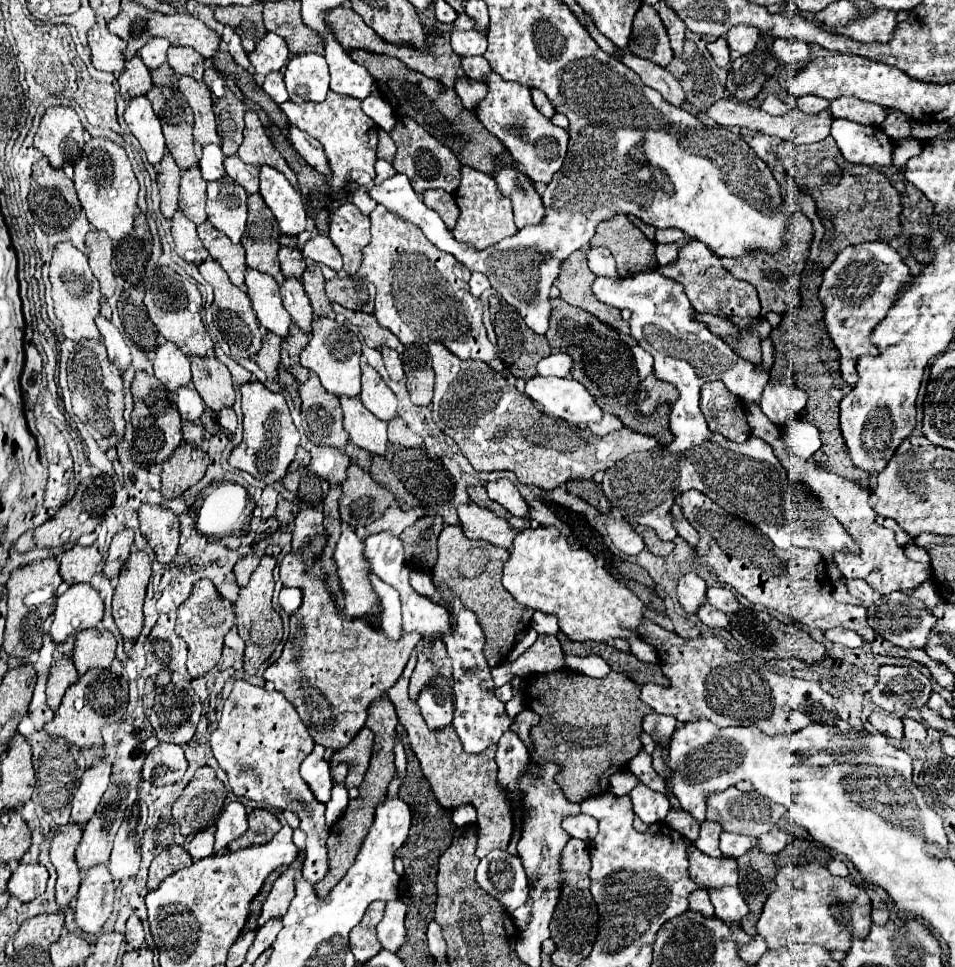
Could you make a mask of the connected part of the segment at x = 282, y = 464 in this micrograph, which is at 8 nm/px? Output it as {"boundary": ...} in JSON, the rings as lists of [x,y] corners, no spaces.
{"boundary":[[[247,382],[241,386],[243,404],[243,442],[231,452],[229,464],[237,470],[249,472],[253,478],[275,484],[281,482],[299,446],[299,432],[291,420],[289,408],[281,394],[269,392],[261,382]]]}

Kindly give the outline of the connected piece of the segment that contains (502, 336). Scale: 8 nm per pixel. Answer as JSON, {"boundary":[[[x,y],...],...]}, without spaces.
{"boundary":[[[495,294],[495,296],[489,298],[489,306],[491,306],[491,322],[493,322],[493,328],[495,328],[495,334],[497,334],[497,348],[499,348],[497,356],[503,362],[503,366],[513,376],[523,378],[523,380],[529,380],[529,378],[537,376],[537,362],[541,358],[545,358],[547,354],[551,354],[547,338],[535,334],[523,322],[523,318],[519,316],[519,312],[511,304],[507,304],[499,294]]]}

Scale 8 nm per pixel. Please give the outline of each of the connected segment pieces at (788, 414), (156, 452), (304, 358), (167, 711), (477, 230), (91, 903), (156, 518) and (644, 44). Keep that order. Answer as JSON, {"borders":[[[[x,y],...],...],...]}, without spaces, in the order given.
{"borders":[[[[787,376],[777,384],[769,382],[765,386],[759,408],[775,426],[783,426],[787,420],[791,420],[803,410],[805,402],[807,394],[799,390],[795,382],[791,382],[791,376]]],[[[141,370],[137,372],[131,390],[135,398],[135,410],[131,414],[131,422],[135,428],[133,448],[131,448],[133,462],[141,468],[147,468],[151,464],[161,464],[181,444],[181,416],[179,416],[179,410],[175,410],[173,394],[157,378]]],[[[313,318],[313,338],[307,348],[301,352],[301,364],[319,376],[327,392],[335,396],[357,398],[361,394],[361,342],[349,332],[343,324],[337,324],[331,318]]],[[[161,670],[155,676],[157,696],[151,714],[151,726],[159,742],[187,744],[201,716],[201,702],[193,690],[181,690],[171,682],[171,672]]],[[[461,166],[461,184],[455,190],[455,202],[461,214],[451,234],[455,240],[463,244],[471,244],[475,250],[485,250],[517,232],[513,224],[511,202],[505,196],[501,196],[495,180],[489,174],[483,174],[471,166]]],[[[95,866],[85,874],[75,900],[75,922],[81,932],[97,934],[103,928],[111,916],[113,894],[113,878],[107,866]]],[[[143,504],[139,508],[139,530],[149,546],[155,550],[159,564],[169,564],[177,554],[179,518],[163,506]]],[[[642,4],[639,12],[635,14],[633,38],[629,50],[635,56],[657,62],[659,66],[667,66],[673,60],[673,50],[669,46],[667,30],[658,12],[650,5]]]]}

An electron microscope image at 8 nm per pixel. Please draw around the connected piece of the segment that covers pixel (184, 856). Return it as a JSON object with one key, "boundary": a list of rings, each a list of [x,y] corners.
{"boundary":[[[171,846],[171,848],[163,850],[163,852],[157,854],[157,856],[153,858],[153,862],[151,862],[147,888],[149,888],[149,890],[159,888],[159,884],[161,884],[167,876],[171,876],[171,874],[175,874],[177,870],[187,868],[187,866],[191,866],[191,864],[193,864],[191,856],[189,856],[181,846]]]}

